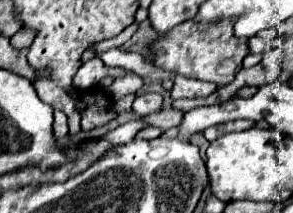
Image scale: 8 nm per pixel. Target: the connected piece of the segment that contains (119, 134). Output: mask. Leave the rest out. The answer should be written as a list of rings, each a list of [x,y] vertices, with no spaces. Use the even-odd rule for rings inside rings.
[[[131,120],[131,122],[123,124],[123,126],[117,126],[115,130],[109,130],[109,132],[103,136],[103,140],[111,142],[113,146],[119,146],[119,144],[131,142],[133,136],[135,136],[141,128],[145,128],[145,124],[143,124],[141,120]]]

